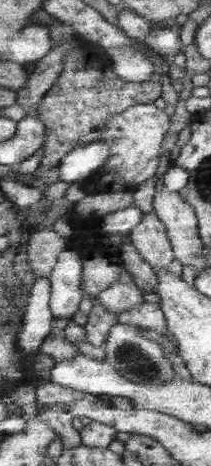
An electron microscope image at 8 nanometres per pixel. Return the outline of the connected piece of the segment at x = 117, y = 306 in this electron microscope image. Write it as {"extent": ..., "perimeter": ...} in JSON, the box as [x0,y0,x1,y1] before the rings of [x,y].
{"extent":[96,270,144,316],"perimeter":[[[126,270],[121,272],[121,277],[108,290],[96,296],[102,304],[112,313],[118,316],[130,308],[144,304],[143,291],[135,284],[135,278]]]}

